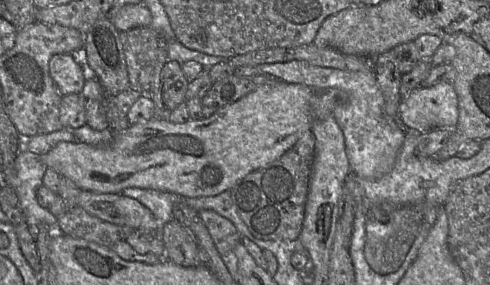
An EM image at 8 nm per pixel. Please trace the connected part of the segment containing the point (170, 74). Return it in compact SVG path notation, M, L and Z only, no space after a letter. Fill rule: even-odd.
M173 60L167 61L161 70L161 95L167 111L185 103L188 85L181 64Z

